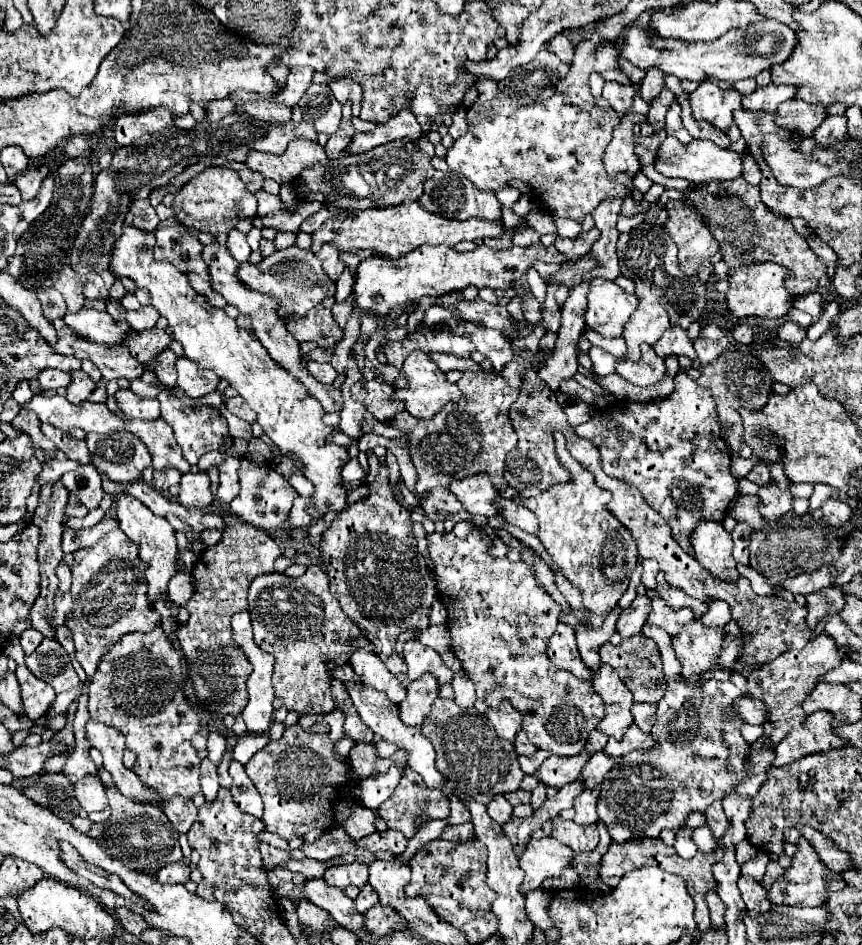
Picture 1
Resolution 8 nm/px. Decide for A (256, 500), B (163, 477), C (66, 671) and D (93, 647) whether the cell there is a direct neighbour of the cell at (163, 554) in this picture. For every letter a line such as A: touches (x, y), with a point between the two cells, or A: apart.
A: apart
B: apart
C: apart
D: touches (144, 573)

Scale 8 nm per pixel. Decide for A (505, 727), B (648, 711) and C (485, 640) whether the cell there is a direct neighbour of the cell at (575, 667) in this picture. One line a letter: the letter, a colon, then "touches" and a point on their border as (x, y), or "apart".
A: apart
B: apart
C: touches (555, 664)

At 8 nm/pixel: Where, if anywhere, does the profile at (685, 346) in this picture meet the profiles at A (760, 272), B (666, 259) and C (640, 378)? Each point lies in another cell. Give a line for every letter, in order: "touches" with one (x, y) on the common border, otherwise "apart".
A: apart
B: touches (667, 329)
C: touches (657, 353)

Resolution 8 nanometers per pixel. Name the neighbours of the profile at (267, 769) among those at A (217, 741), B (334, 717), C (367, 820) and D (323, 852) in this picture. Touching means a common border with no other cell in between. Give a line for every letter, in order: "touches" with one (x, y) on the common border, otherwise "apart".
A: apart
B: touches (330, 738)
C: touches (350, 814)
D: touches (332, 828)

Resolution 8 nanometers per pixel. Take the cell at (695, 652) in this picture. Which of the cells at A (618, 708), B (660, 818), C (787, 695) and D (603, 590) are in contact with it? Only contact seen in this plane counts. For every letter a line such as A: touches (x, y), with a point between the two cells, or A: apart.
A: apart
B: touches (675, 655)
C: apart
D: apart

